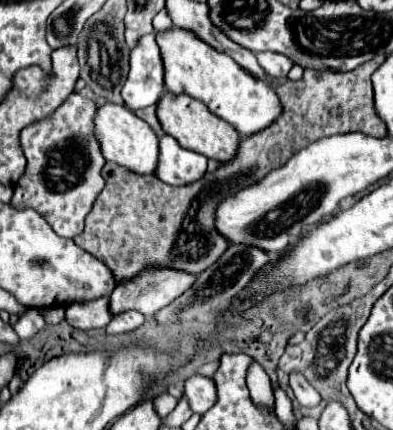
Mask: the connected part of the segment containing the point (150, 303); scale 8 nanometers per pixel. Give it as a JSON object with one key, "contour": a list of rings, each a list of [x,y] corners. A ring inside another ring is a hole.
{"contour":[[[144,270],[138,278],[118,284],[108,296],[108,310],[118,316],[128,310],[138,310],[144,316],[156,314],[162,306],[168,306],[196,276],[176,270]]]}

